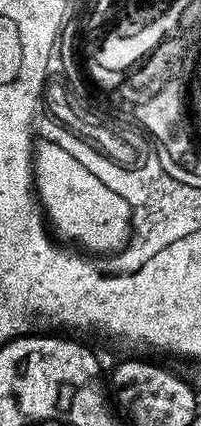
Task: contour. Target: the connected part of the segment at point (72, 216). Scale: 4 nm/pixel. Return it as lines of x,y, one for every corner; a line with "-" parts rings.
46,120
44,131
37,130
34,135
34,190
51,234
61,244
99,257
103,251
112,251
112,247
124,243
124,235
128,233
128,207
124,207
120,195
112,195
112,191
92,175
92,171
110,170
105,158
92,159
88,171
84,171
84,163
76,163
76,155
92,155
92,151
84,151
84,143
76,143
68,131
60,131
60,121

